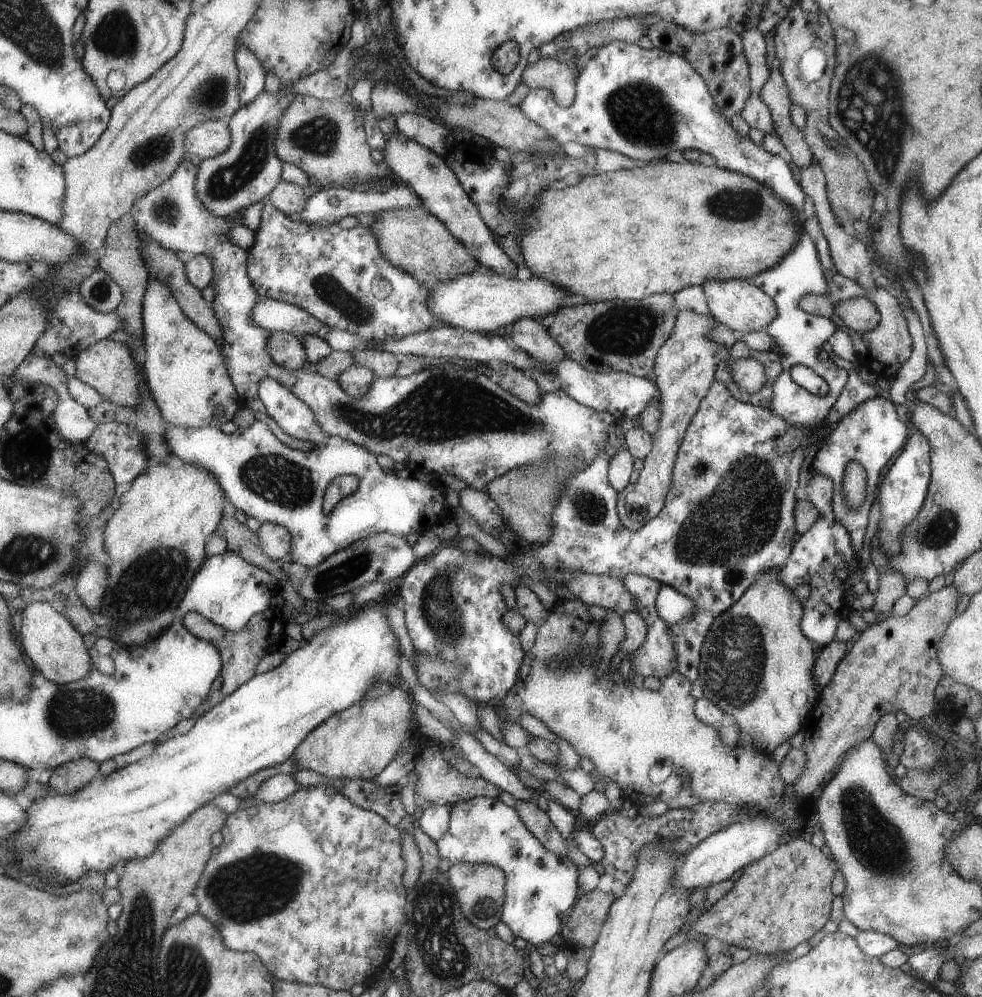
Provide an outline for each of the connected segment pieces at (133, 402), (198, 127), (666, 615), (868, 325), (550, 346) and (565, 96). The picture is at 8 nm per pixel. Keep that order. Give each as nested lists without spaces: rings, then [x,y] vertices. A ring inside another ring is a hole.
[[[103,339],[93,346],[79,351],[76,360],[76,375],[83,382],[96,388],[107,401],[126,407],[136,407],[141,402],[140,368],[133,358],[132,348],[127,343]]]
[[[230,119],[196,124],[185,139],[187,155],[196,154],[203,159],[223,154],[232,144]]]
[[[661,585],[655,600],[656,613],[669,625],[688,619],[694,611],[694,602],[669,585]]]
[[[863,297],[839,301],[835,310],[843,324],[854,331],[868,331],[877,326],[880,319],[876,306]]]
[[[523,317],[516,320],[511,330],[511,339],[516,346],[523,352],[527,353],[530,357],[533,357],[538,363],[542,365],[556,365],[560,361],[565,360],[564,351],[561,350],[557,341],[553,340],[548,331],[537,322],[535,318]]]
[[[539,57],[536,62],[527,64],[520,74],[520,83],[528,88],[541,87],[552,91],[552,98],[561,106],[568,107],[574,99],[576,93],[576,60],[577,57],[570,58],[565,62],[559,62],[555,58]]]

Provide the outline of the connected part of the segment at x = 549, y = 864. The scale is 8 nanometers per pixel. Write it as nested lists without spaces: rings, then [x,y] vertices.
[[[475,797],[453,804],[453,810],[449,813],[447,830],[434,843],[441,860],[449,860],[452,864],[456,862],[485,863],[504,871],[507,884],[501,920],[510,928],[514,937],[526,940],[529,947],[551,940],[551,936],[555,936],[555,932],[559,930],[561,914],[576,901],[578,868],[572,859],[565,855],[557,856],[544,849],[535,836],[525,828],[516,810],[497,798]]]

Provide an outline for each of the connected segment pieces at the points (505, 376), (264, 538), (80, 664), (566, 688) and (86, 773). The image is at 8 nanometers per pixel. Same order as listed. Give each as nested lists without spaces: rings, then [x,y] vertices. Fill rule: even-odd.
[[[504,365],[506,367],[502,372],[498,385],[524,403],[536,405],[540,401],[541,394],[537,392],[535,381],[531,379],[527,372],[516,369],[511,365]]]
[[[266,522],[262,523],[257,531],[268,557],[279,560],[291,554],[293,535],[286,526],[276,522]]]
[[[37,601],[24,610],[24,623],[21,632],[24,652],[31,658],[34,666],[51,682],[60,685],[86,679],[94,664],[90,648],[85,646],[85,637],[62,612],[57,612],[48,601]]]
[[[577,598],[557,600],[552,612],[548,613],[544,623],[537,629],[533,645],[525,652],[523,662],[517,669],[515,684],[502,699],[491,702],[499,723],[519,723],[521,714],[535,716],[543,721],[555,736],[566,740],[581,758],[589,758],[603,776],[616,782],[623,792],[622,799],[629,800],[637,809],[650,802],[666,802],[668,809],[678,809],[690,808],[703,801],[723,801],[740,808],[749,804],[759,804],[764,810],[765,806],[769,811],[777,809],[788,788],[778,771],[780,763],[759,749],[748,749],[741,745],[727,746],[721,743],[718,731],[696,717],[695,699],[691,693],[692,683],[676,669],[673,669],[667,678],[663,678],[660,687],[655,690],[646,689],[645,686],[634,686],[627,681],[615,684],[611,680],[611,673],[597,676],[596,670],[601,657],[597,650],[593,650],[593,654],[589,650],[601,647],[599,623],[592,619],[586,607]],[[572,649],[575,649],[575,653],[584,661],[578,673],[561,668],[562,660],[570,655]],[[667,758],[671,760],[669,776],[661,782],[653,782],[653,766]],[[679,770],[687,773],[690,786],[682,788]]]
[[[81,757],[60,764],[48,782],[53,795],[68,795],[88,785],[100,772],[101,763],[91,757]]]

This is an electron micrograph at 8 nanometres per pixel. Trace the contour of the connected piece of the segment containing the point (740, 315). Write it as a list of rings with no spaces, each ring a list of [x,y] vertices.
[[[749,279],[708,280],[704,282],[702,289],[706,296],[708,314],[717,323],[721,323],[738,335],[760,331],[778,315],[773,299],[760,287],[753,286]]]

